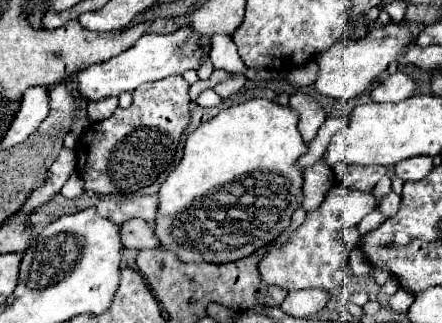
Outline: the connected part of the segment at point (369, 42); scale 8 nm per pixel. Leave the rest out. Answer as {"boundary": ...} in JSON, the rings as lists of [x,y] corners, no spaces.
{"boundary":[[[385,25],[381,29],[369,31],[363,39],[335,43],[317,57],[317,65],[319,65],[319,75],[315,81],[317,93],[341,101],[355,99],[377,81],[377,77],[389,67],[389,63],[403,53],[409,41],[411,41],[411,31],[407,27]]]}

